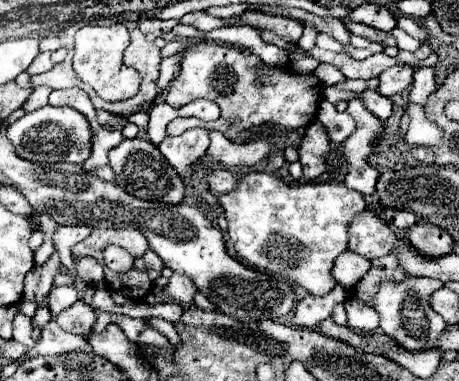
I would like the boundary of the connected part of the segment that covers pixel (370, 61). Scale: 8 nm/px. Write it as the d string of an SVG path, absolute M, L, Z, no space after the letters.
M312 48L308 52L308 56L316 58L318 62L326 62L326 64L336 66L346 78L362 78L362 80L376 78L386 68L398 64L398 58L390 58L386 54L372 54L366 60L354 60L346 52L328 52L328 50L322 50L322 48Z

